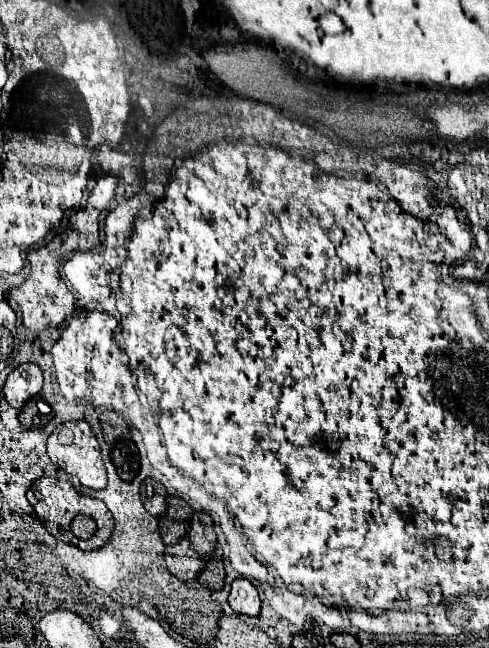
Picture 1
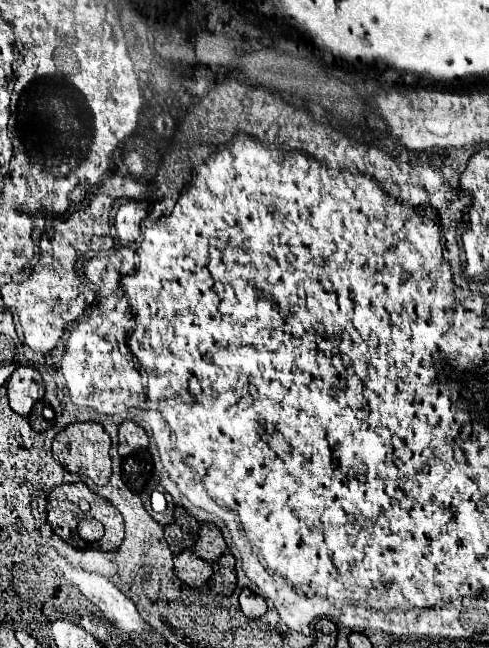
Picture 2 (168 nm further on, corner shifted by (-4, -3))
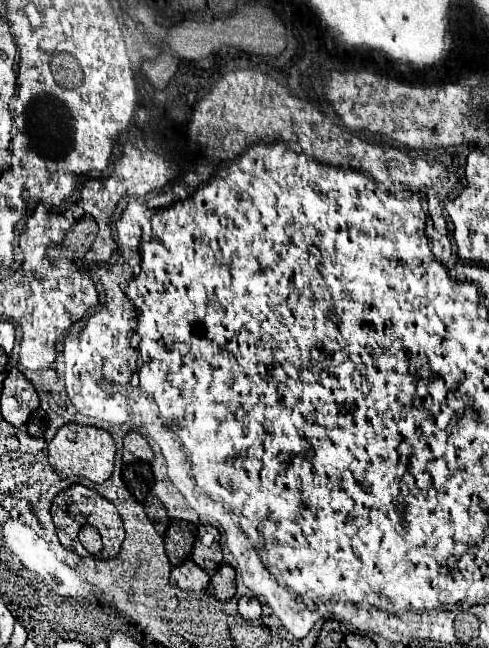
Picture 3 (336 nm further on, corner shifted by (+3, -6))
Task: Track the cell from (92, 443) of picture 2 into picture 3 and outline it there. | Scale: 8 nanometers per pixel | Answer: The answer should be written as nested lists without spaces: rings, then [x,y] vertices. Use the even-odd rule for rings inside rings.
[[[66,424],[62,426],[52,442],[48,444],[48,460],[50,466],[60,474],[60,476],[78,476],[86,478],[94,484],[102,484],[108,480],[114,468],[114,440],[106,430],[100,430],[96,426],[80,426],[80,424]]]

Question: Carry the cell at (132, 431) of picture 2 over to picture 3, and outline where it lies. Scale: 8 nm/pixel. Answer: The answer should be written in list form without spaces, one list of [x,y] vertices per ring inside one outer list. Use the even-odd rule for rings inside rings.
[[[128,432],[124,436],[124,454],[122,454],[122,458],[124,458],[124,462],[136,462],[136,460],[152,462],[154,454],[152,454],[148,442],[138,432]]]

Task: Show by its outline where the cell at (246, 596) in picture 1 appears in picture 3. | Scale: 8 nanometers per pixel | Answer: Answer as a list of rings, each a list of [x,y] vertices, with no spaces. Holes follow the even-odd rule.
[[[242,596],[238,600],[238,612],[242,618],[260,618],[262,606],[254,596]]]

